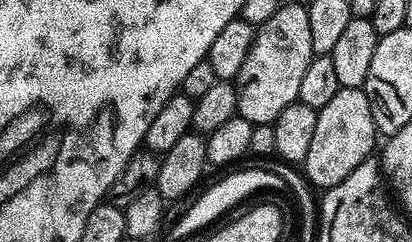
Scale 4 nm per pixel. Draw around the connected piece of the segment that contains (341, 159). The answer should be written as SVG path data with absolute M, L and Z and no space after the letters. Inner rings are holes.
M364 88L340 89L328 101L327 107L317 110L315 136L303 162L303 176L310 186L324 191L343 183L359 163L374 156L373 144L379 140L377 124L371 115L371 103Z

